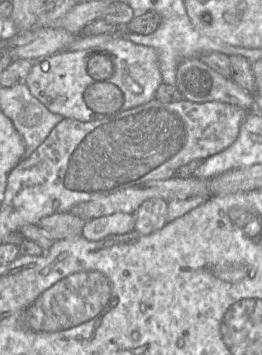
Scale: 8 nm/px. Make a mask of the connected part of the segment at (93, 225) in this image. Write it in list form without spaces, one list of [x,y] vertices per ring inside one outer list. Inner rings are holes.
[[[117,212],[86,221],[82,236],[88,241],[99,241],[110,235],[129,233],[134,228],[134,214]]]

